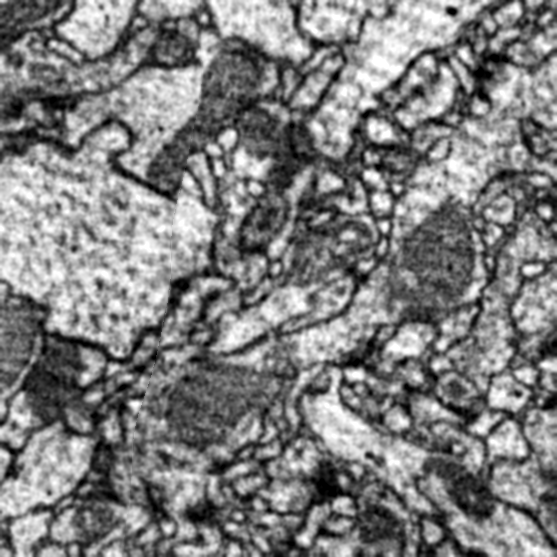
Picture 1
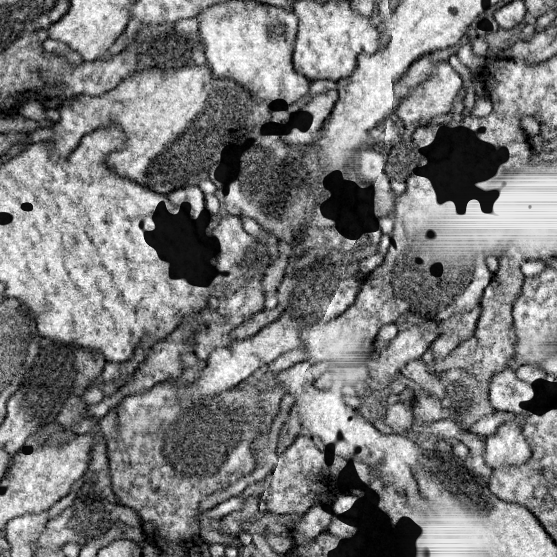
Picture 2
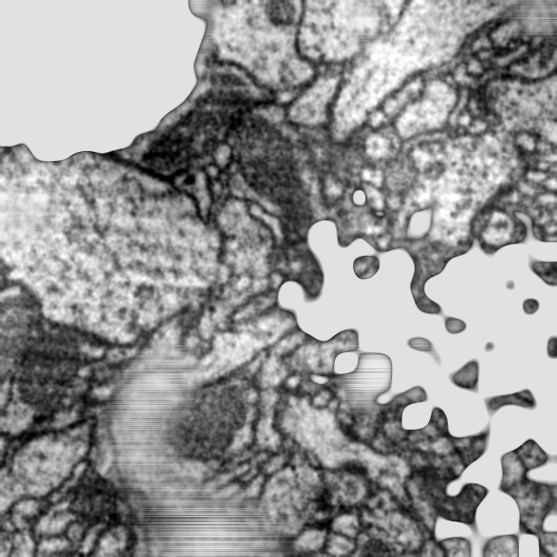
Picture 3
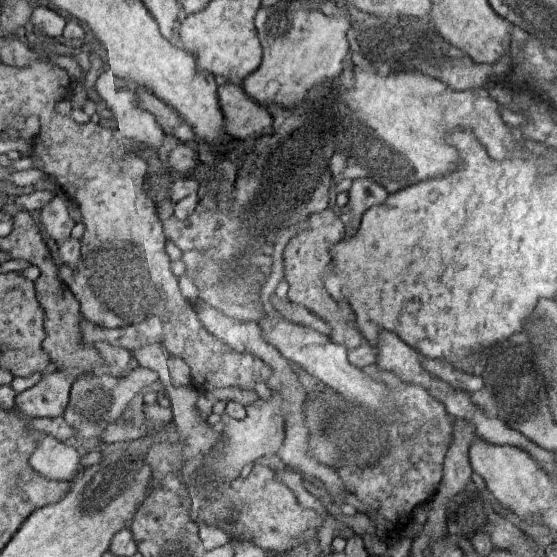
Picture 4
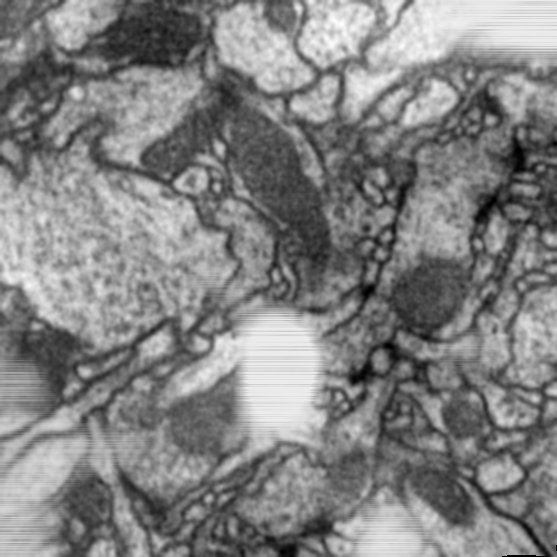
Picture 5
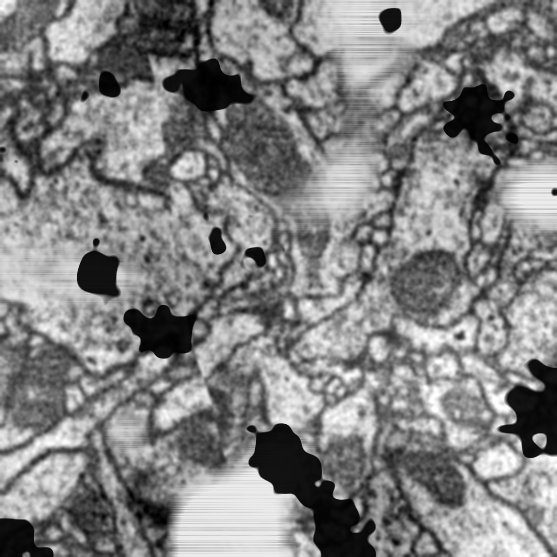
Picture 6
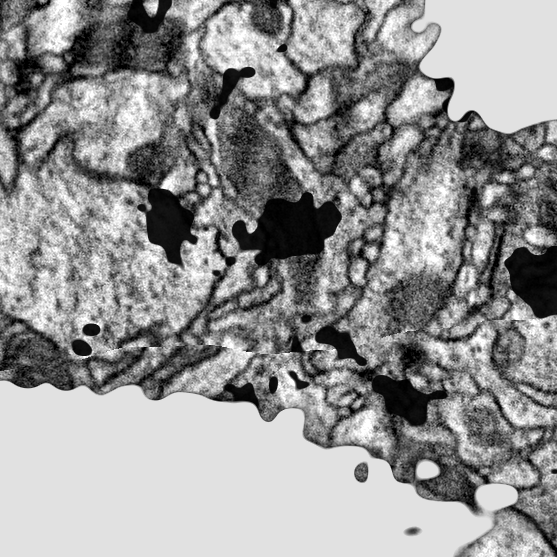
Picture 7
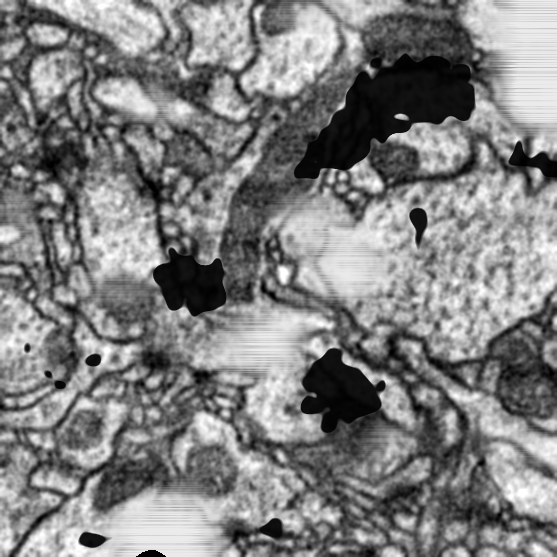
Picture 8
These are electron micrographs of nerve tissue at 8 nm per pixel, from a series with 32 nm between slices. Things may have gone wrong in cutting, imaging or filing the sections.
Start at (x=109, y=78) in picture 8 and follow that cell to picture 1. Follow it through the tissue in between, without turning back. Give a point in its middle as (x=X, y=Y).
(x=435, y=99)

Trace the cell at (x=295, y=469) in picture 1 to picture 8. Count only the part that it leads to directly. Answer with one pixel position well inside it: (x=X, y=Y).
(x=234, y=486)

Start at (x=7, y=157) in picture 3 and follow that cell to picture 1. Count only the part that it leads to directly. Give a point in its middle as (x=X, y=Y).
(x=108, y=259)

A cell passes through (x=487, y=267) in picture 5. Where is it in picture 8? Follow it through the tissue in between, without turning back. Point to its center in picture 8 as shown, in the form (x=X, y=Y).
(x=77, y=280)

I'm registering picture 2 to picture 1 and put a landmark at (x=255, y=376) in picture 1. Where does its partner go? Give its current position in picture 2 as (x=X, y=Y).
(x=249, y=412)

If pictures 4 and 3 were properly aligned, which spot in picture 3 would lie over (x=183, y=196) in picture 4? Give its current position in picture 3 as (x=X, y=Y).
(x=375, y=184)

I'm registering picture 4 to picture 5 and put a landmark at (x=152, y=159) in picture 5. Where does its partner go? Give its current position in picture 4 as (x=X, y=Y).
(x=406, y=171)

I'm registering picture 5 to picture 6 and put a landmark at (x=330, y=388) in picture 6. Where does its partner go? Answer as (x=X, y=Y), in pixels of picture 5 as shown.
(x=333, y=402)

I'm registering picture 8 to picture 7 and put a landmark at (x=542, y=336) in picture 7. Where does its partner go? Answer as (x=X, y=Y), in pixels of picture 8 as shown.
(x=26, y=338)

